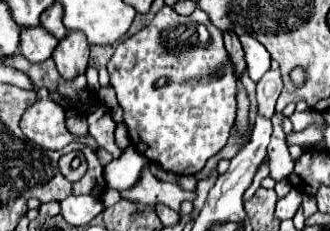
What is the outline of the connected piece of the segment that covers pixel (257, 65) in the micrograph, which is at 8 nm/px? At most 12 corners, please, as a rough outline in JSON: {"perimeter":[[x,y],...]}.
{"perimeter":[[250,35],[240,43],[256,83],[270,69],[270,53]]}

